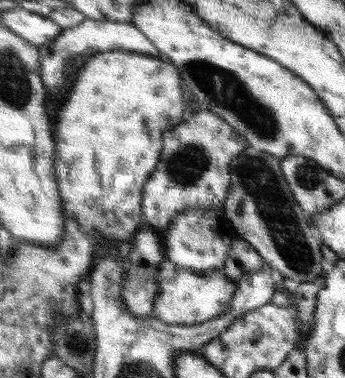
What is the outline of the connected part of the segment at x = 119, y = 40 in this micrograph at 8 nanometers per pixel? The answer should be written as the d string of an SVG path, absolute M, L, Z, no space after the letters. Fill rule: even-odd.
M88 17L74 28L66 28L59 37L56 37L52 43L42 45L39 47L40 53L40 76L44 81L44 90L48 90L48 100L54 101L54 98L61 94L62 86L65 79L65 65L78 54L97 54L98 52L109 51L130 51L140 53L142 55L152 55L165 59L164 55L160 53L151 40L144 35L134 24L130 22L117 21L98 21Z

